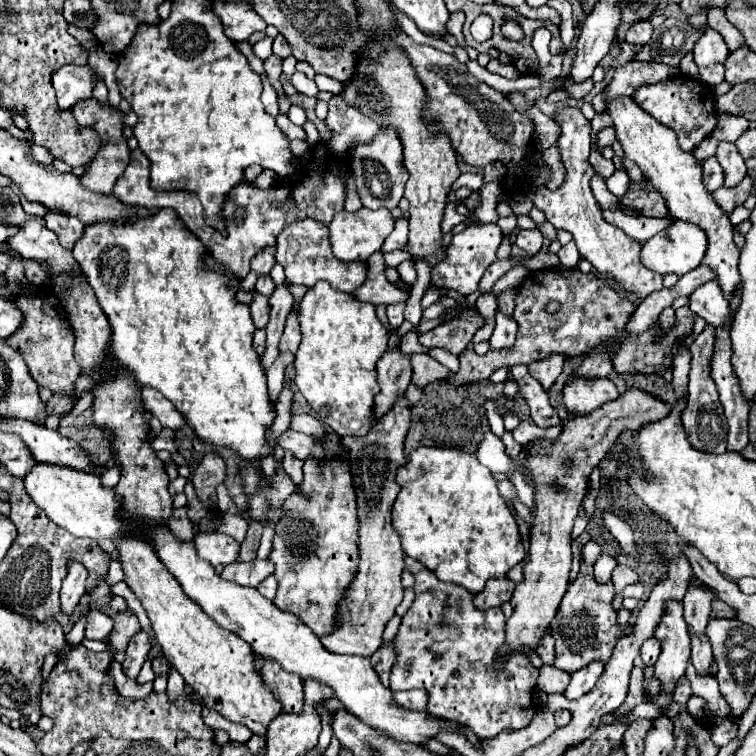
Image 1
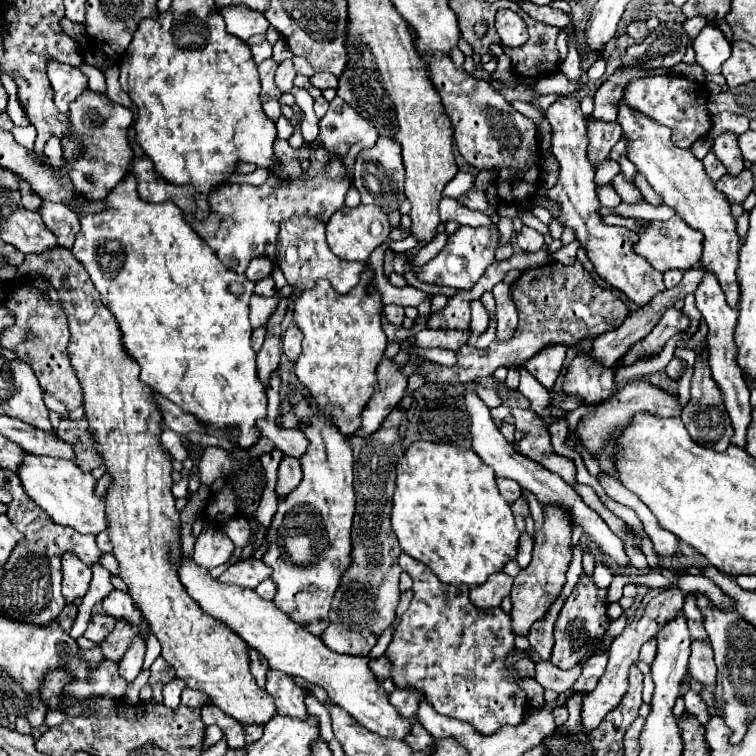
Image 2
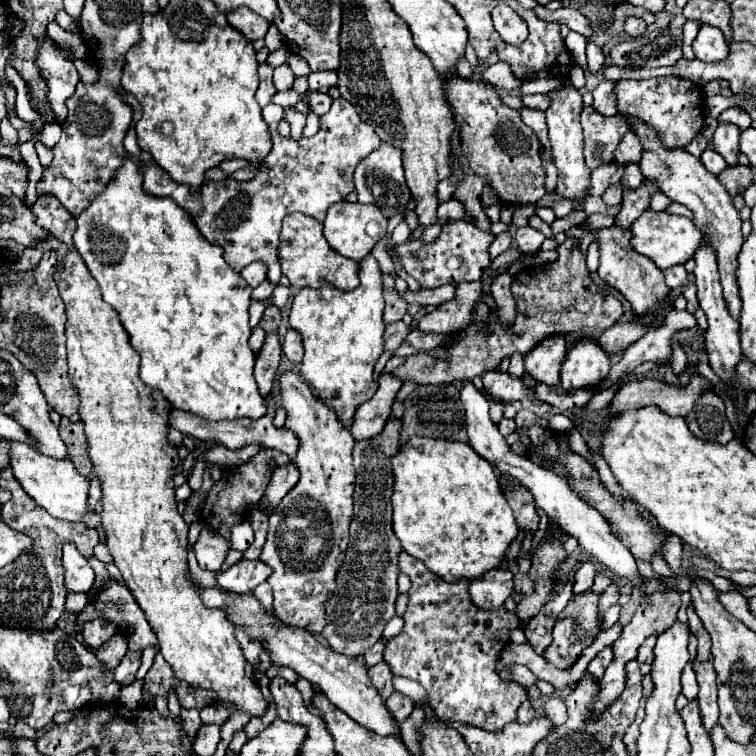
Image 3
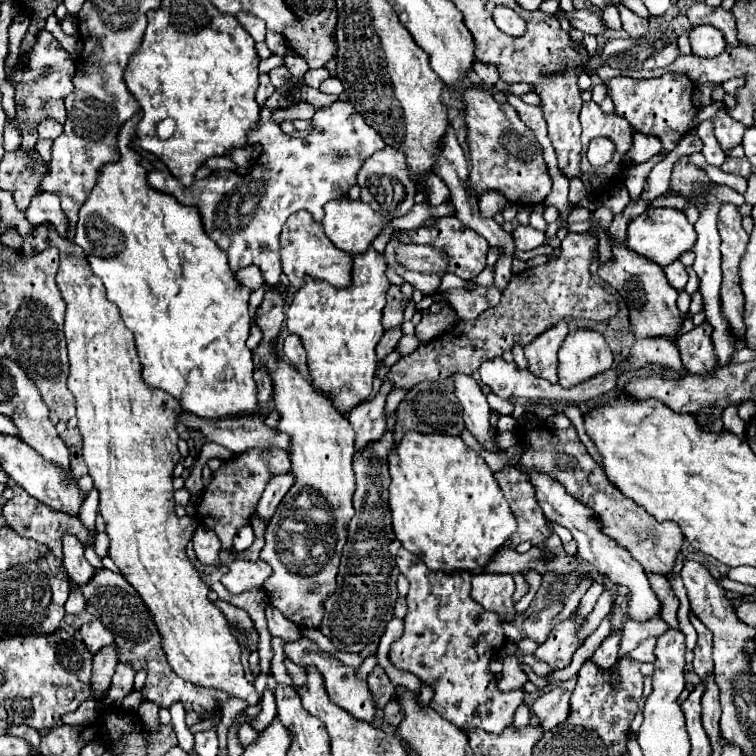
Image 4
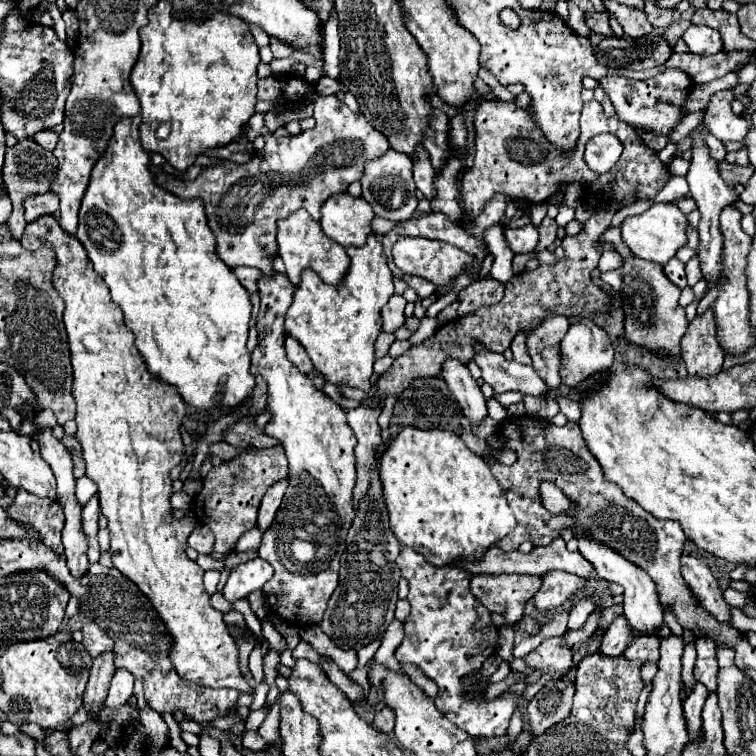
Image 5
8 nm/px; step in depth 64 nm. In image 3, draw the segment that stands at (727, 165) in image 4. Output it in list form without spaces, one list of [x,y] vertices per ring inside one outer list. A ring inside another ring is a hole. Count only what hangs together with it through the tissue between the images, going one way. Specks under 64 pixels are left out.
[[[738,164],[736,168],[728,166],[718,178],[726,186],[726,190],[734,196],[734,194],[740,194],[740,190],[750,186],[750,182],[752,182],[752,170],[750,170],[750,166],[742,166],[742,164]]]

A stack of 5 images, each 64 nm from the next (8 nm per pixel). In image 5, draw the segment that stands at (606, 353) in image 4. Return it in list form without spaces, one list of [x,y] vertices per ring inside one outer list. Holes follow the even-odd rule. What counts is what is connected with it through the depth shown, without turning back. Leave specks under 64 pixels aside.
[[[582,318],[572,324],[562,338],[562,384],[576,388],[588,376],[610,368],[614,360],[614,346],[604,328]]]

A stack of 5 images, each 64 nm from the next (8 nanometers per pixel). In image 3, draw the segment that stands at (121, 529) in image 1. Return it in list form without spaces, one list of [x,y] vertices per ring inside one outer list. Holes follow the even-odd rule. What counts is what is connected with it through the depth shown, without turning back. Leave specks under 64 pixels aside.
[[[12,440],[8,444],[10,444],[10,470],[14,472],[20,486],[26,490],[28,496],[32,496],[36,504],[40,504],[42,508],[48,510],[48,514],[60,520],[84,522],[90,528],[100,526],[100,516],[96,514],[86,516],[86,508],[88,508],[86,500],[88,500],[90,482],[86,476],[80,476],[76,472],[70,460],[56,460],[50,456],[42,456],[38,450],[34,450],[28,444],[16,444]]]

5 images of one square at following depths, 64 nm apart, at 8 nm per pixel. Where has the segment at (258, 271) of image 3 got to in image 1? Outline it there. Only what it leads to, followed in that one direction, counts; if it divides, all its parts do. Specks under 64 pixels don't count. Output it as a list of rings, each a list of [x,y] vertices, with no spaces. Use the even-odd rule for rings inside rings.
[[[264,248],[252,258],[252,272],[256,272],[256,276],[264,276],[272,270],[272,266],[276,264],[274,252],[276,248]]]

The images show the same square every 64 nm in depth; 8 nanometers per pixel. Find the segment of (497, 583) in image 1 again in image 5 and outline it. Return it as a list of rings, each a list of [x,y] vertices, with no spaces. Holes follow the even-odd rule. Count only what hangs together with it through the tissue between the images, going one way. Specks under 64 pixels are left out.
[[[476,574],[470,590],[490,612],[506,614],[506,622],[516,624],[540,584],[542,578],[532,574]]]

